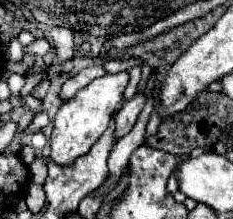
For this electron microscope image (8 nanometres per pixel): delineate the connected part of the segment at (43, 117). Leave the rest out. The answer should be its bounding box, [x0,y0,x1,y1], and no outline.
[22,112,50,135]

